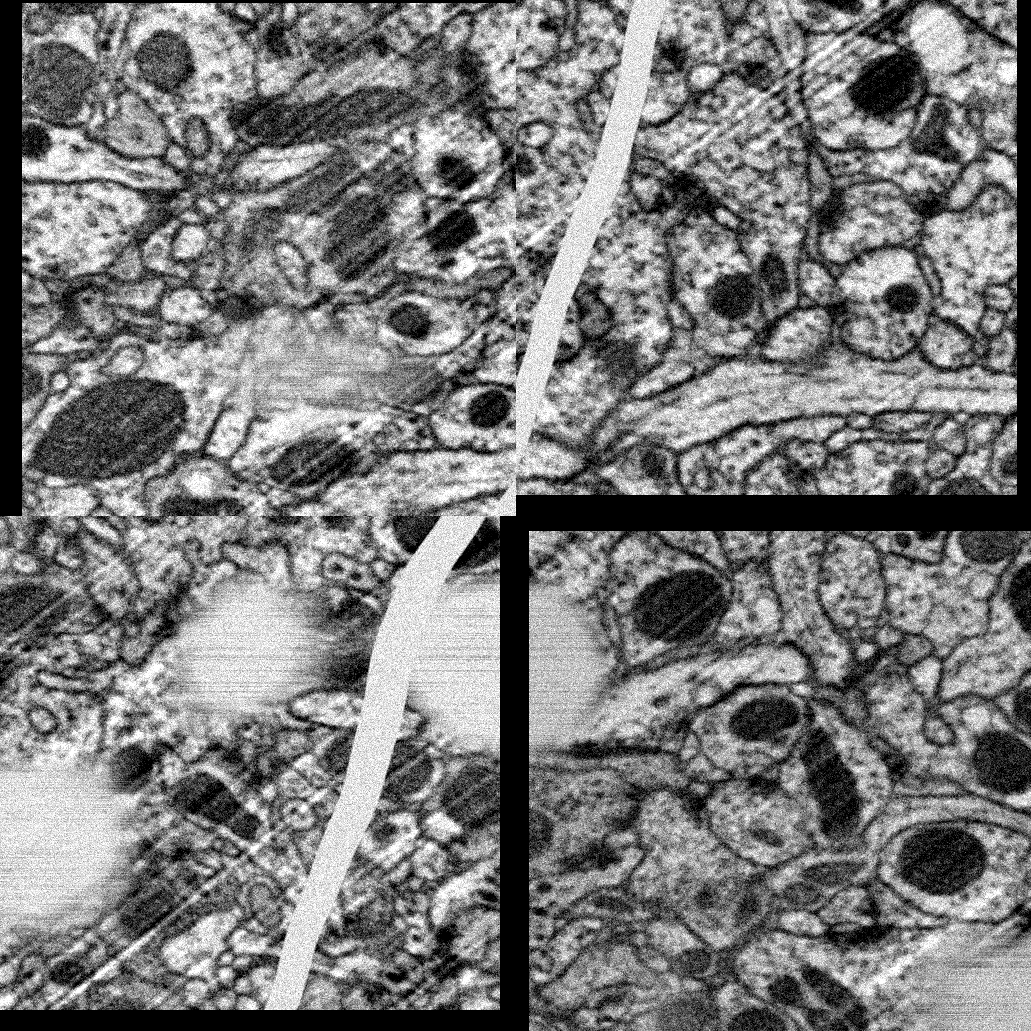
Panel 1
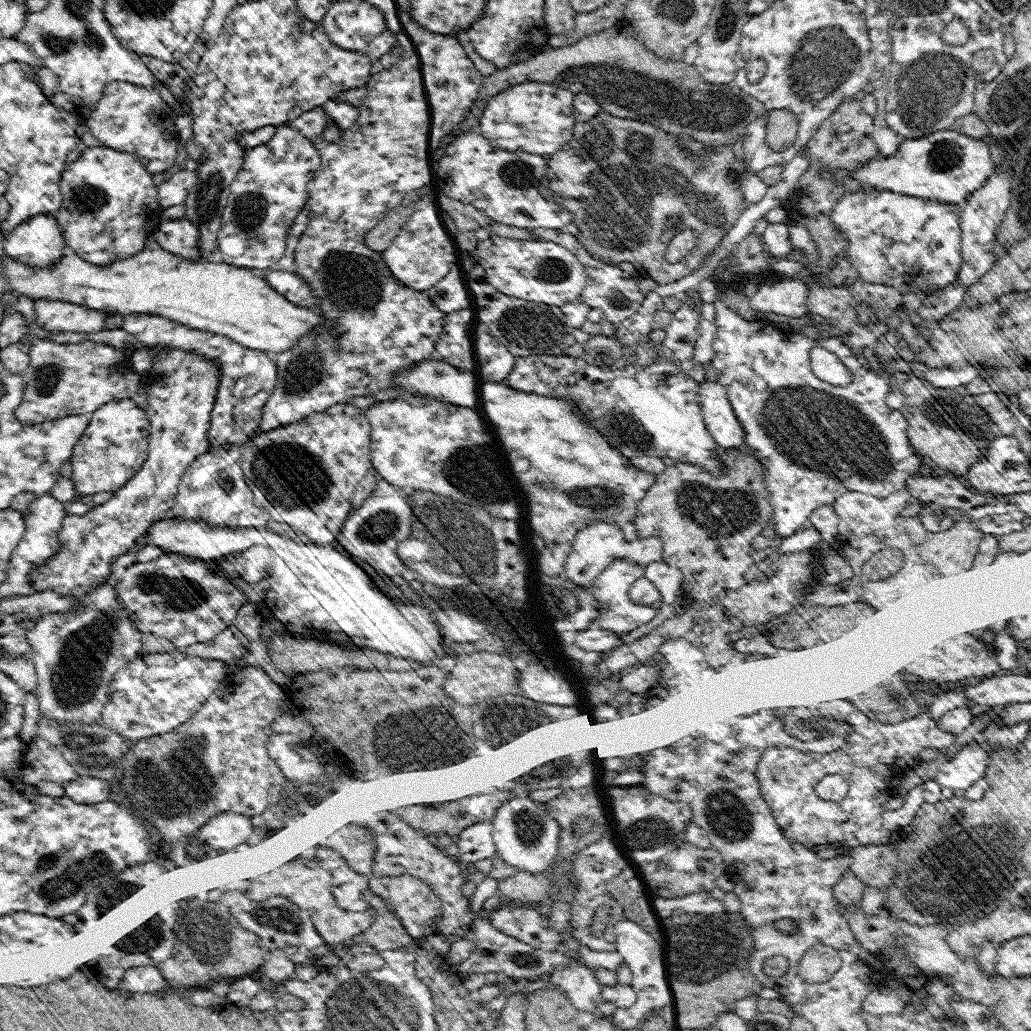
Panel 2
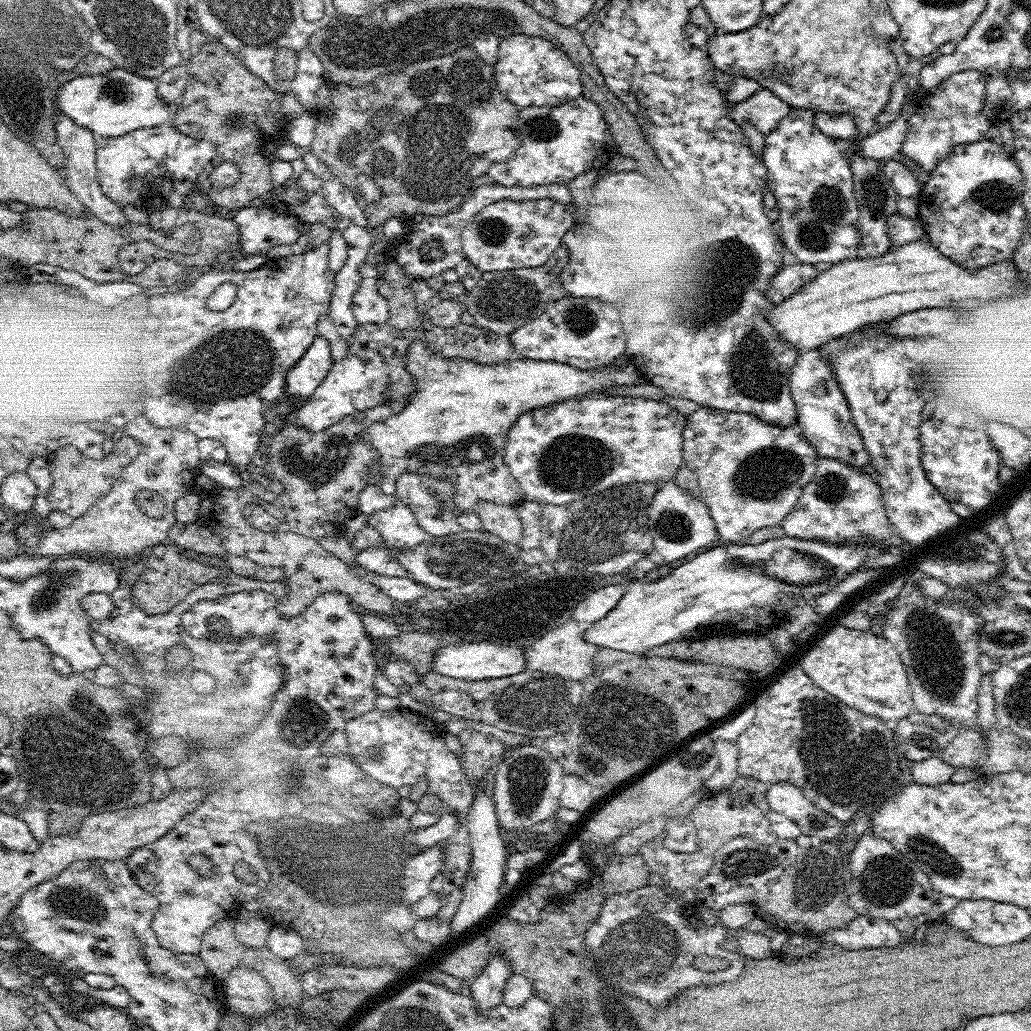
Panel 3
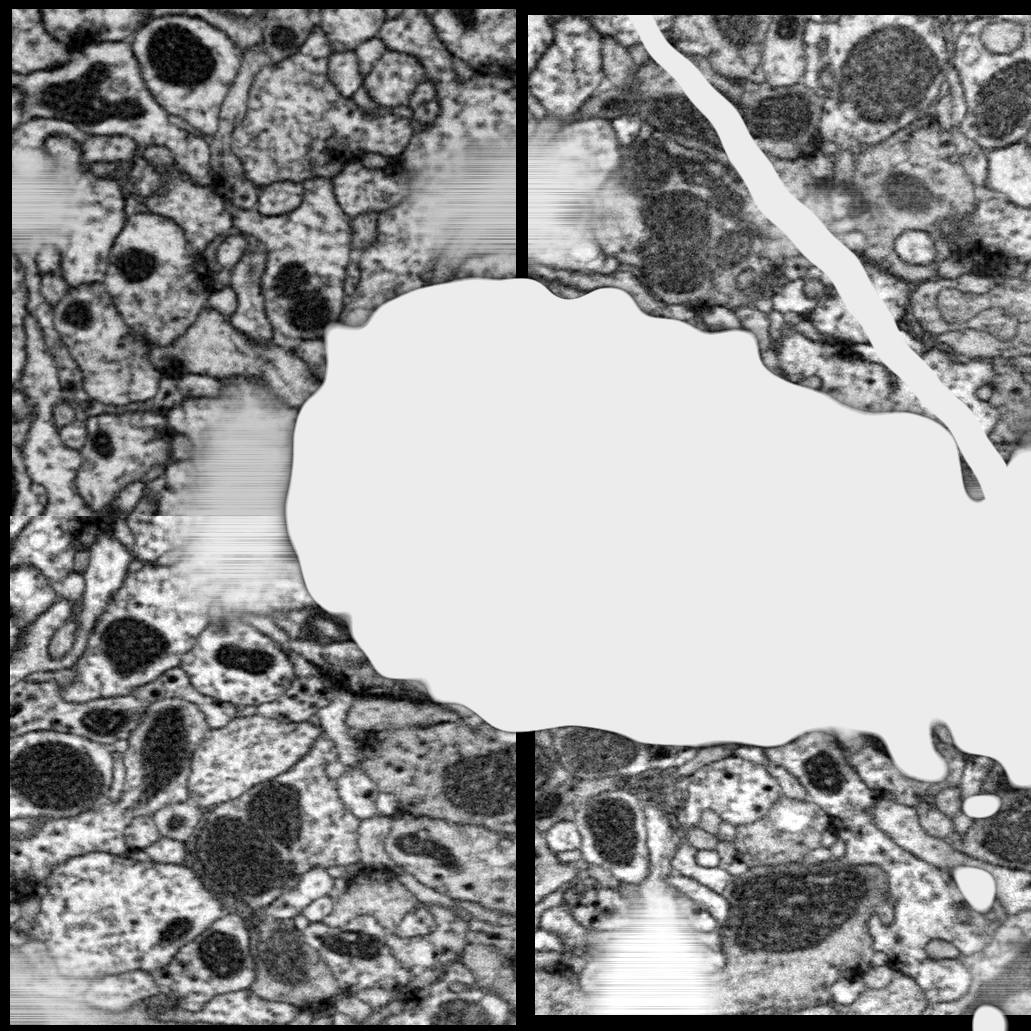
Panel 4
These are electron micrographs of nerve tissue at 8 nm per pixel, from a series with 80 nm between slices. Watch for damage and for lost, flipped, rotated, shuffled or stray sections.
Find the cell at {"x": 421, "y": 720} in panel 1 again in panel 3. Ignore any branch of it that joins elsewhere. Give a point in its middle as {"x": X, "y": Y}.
{"x": 473, "y": 660}

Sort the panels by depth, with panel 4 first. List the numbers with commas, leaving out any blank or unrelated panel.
4, 3, 2, 1

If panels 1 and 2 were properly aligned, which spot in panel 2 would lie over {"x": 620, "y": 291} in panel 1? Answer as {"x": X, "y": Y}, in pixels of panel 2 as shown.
{"x": 356, "y": 213}

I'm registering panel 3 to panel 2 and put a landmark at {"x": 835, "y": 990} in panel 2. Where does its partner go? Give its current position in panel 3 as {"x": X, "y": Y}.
{"x": 185, "y": 888}

